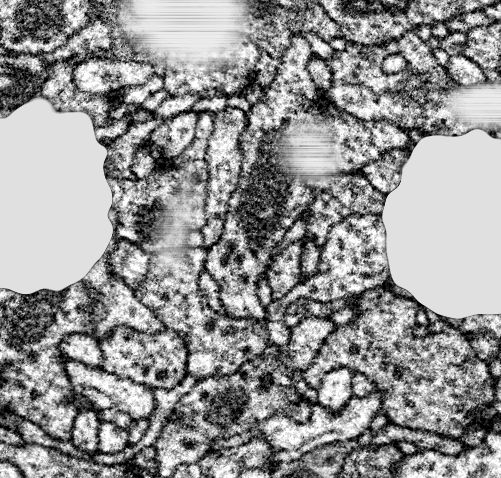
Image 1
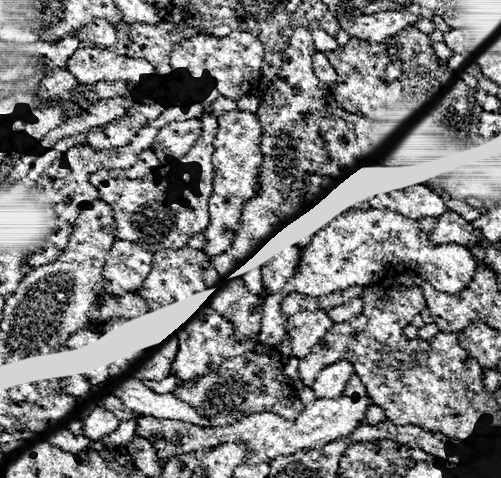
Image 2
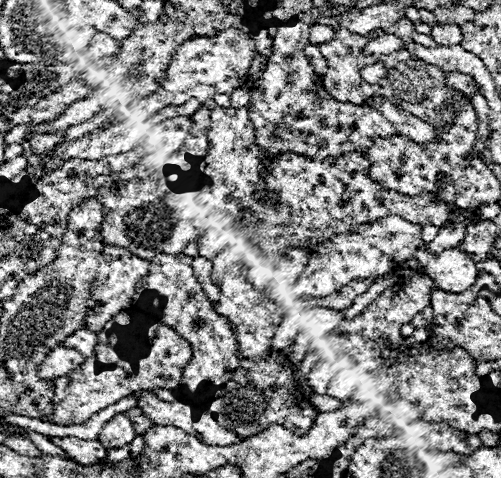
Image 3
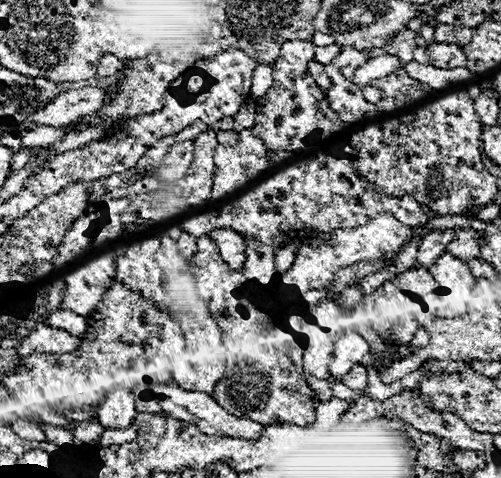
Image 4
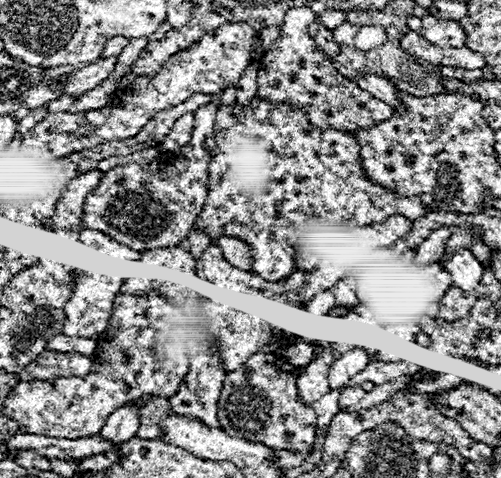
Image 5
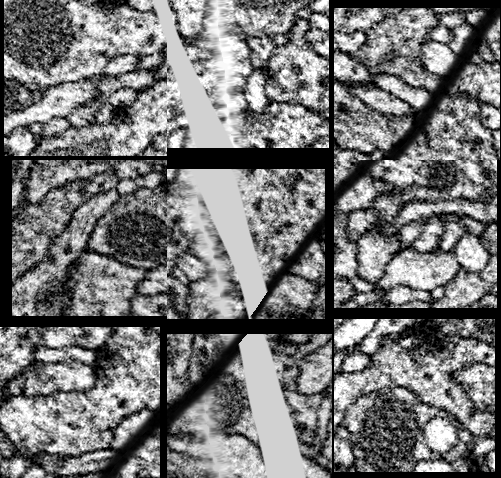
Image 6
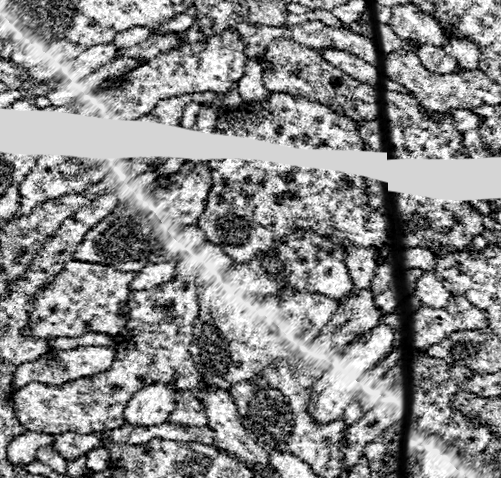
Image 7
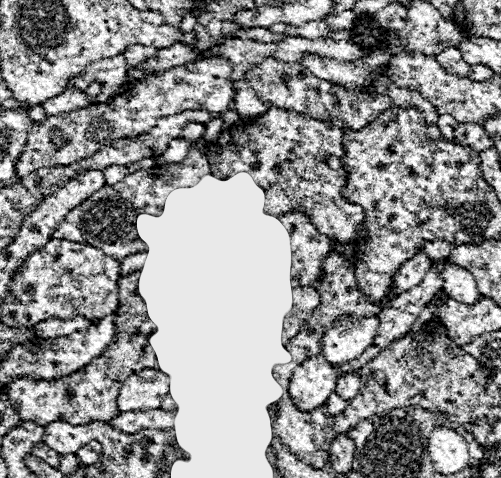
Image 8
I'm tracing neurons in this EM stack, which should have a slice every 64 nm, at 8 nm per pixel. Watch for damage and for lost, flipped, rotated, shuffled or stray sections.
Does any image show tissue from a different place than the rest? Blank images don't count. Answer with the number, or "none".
none

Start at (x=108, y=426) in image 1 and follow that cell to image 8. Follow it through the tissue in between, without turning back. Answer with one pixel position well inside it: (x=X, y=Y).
(x=143, y=391)

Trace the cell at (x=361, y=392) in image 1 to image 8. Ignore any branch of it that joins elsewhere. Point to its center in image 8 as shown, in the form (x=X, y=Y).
(x=348, y=385)

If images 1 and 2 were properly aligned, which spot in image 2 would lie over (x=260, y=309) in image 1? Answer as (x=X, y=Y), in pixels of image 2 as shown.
(x=251, y=306)

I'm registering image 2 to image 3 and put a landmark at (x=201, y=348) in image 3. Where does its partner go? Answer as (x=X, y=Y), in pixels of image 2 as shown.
(x=189, y=340)

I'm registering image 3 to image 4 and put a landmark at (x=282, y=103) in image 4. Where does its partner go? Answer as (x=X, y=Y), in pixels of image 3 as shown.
(x=278, y=81)

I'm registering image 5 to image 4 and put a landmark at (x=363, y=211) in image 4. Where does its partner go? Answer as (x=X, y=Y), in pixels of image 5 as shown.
(x=377, y=207)

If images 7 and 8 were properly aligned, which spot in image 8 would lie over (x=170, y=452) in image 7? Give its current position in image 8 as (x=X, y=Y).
(x=159, y=443)

